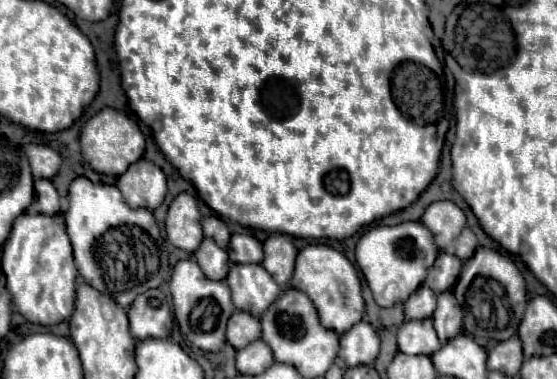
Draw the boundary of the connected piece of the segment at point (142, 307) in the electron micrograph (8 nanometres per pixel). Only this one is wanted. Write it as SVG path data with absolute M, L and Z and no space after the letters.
M159 288L137 296L127 314L129 314L131 334L137 340L145 340L149 336L167 338L173 328L171 308L167 304L165 294Z

